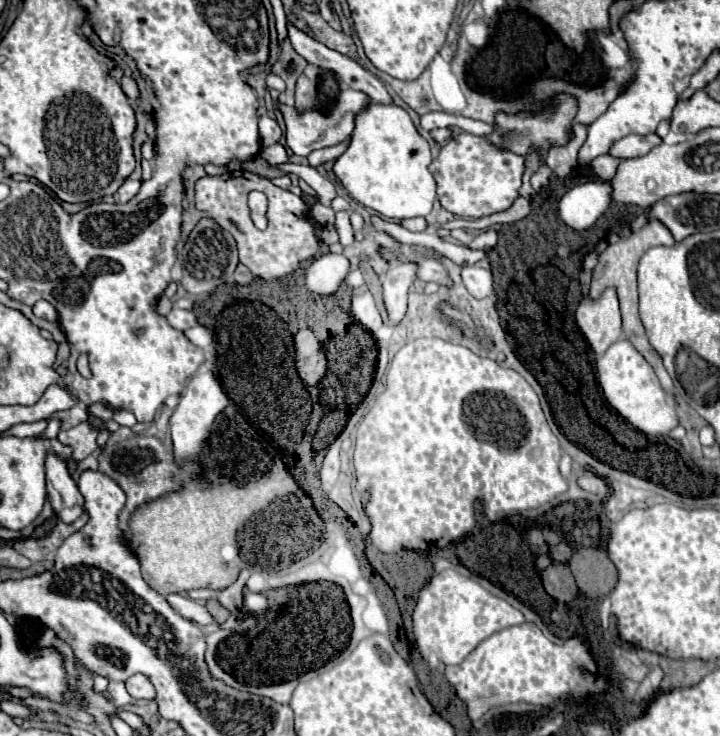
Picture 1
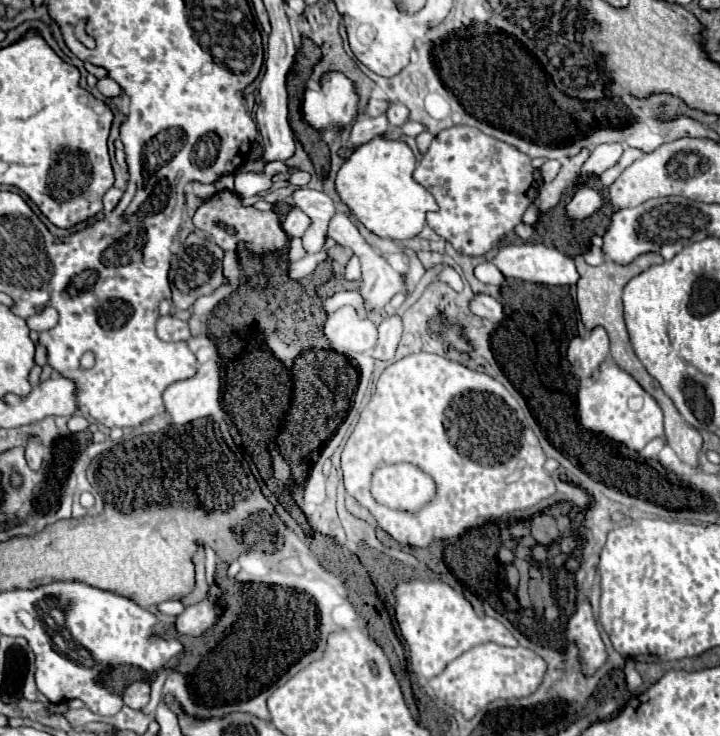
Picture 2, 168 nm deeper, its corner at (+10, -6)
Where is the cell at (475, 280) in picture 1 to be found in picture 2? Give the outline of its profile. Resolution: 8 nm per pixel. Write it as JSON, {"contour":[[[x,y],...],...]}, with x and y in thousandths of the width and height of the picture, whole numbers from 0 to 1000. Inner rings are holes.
{"contour":[[[661,398],[653,409],[653,423],[658,428],[667,428],[672,433],[681,433],[686,439],[694,439],[700,425],[697,425],[697,412],[689,409],[686,404],[675,401],[675,398]]]}

